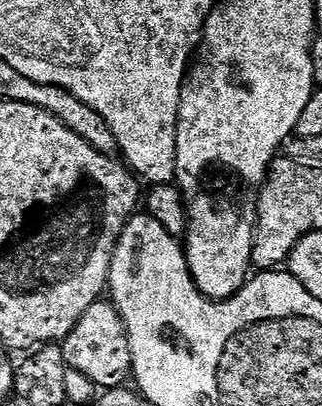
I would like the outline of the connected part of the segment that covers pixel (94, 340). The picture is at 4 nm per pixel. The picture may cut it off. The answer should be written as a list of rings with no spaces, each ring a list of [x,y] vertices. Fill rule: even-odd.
[[[110,301],[89,305],[89,309],[81,313],[81,321],[77,321],[77,325],[73,325],[71,332],[61,340],[61,346],[68,368],[85,373],[96,388],[121,387],[132,378],[133,353],[129,349],[129,337],[121,313]]]

